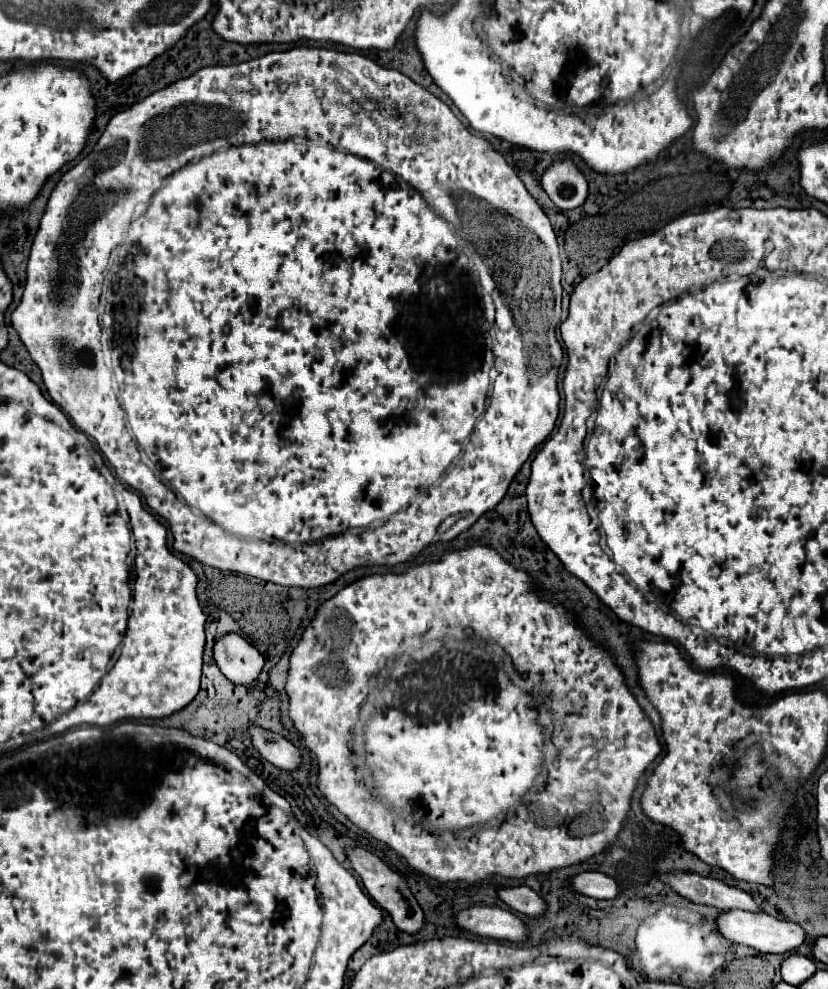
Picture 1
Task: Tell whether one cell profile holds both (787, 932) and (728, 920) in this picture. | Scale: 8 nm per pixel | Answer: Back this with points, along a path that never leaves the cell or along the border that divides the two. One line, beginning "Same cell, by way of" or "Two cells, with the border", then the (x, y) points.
Same cell, by way of (757, 926)

